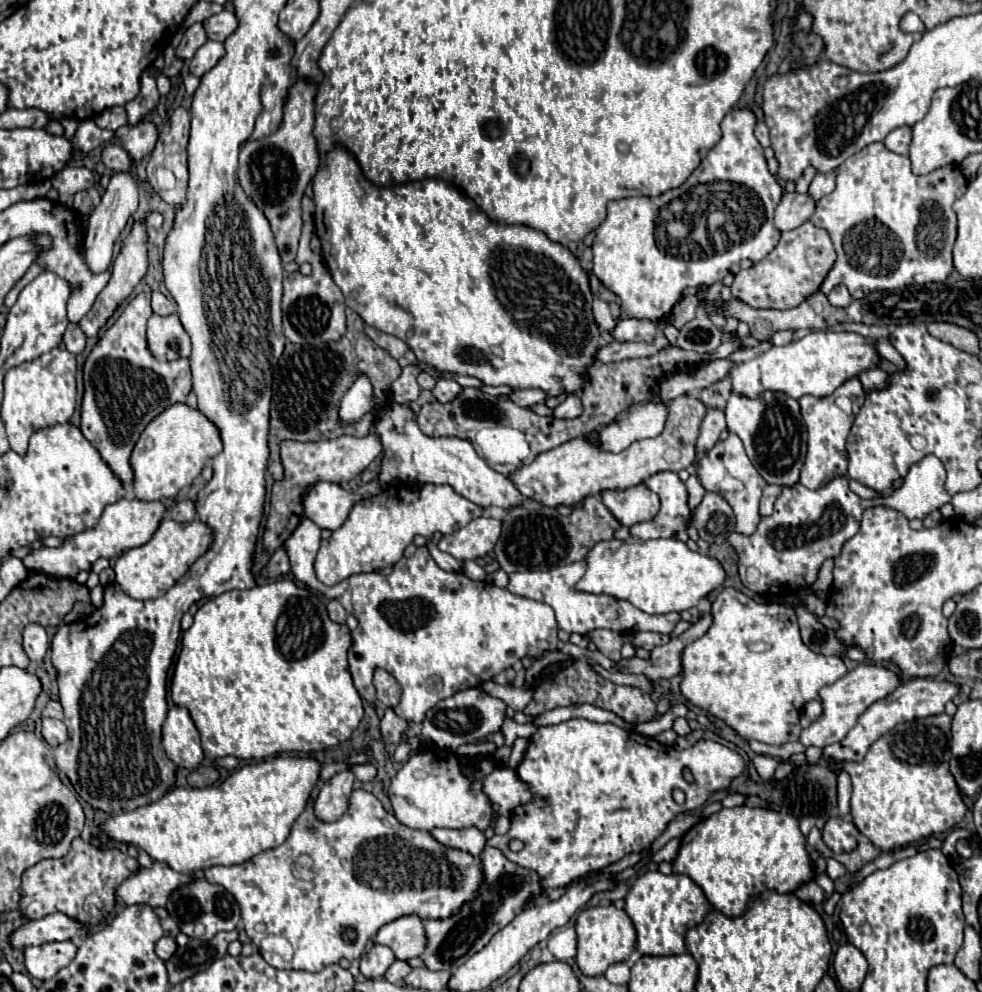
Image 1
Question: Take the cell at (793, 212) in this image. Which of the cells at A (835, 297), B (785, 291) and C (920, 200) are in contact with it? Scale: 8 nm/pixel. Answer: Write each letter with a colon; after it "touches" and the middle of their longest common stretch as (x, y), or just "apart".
A: apart
B: touches (795, 227)
C: touches (812, 212)

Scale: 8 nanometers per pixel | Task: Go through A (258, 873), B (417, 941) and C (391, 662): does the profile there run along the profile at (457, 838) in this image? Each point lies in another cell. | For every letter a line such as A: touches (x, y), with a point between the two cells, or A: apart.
A: touches (453, 847)
B: apart
C: apart

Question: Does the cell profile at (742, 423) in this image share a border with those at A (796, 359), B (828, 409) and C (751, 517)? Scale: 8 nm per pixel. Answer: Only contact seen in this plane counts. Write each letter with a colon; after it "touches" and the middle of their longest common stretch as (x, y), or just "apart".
A: touches (762, 395)
B: touches (807, 438)
C: touches (758, 472)

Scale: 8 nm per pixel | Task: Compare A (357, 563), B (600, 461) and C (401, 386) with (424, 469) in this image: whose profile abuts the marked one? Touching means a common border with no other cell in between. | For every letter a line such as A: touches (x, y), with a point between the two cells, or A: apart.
A: touches (456, 493)
B: touches (516, 487)
C: touches (400, 403)

